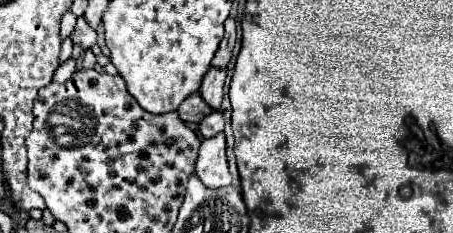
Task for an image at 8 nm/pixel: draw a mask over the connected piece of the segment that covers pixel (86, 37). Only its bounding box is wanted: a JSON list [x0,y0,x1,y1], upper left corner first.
[71,17,97,51]

